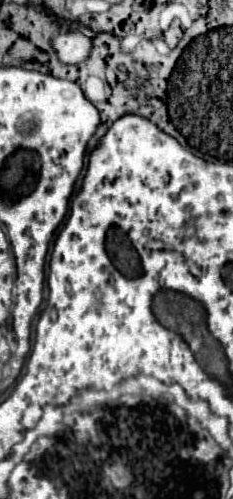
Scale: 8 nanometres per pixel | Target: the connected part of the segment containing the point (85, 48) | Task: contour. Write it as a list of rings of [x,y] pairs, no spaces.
[[[66,30],[50,40],[54,52],[58,54],[58,60],[62,64],[80,64],[90,56],[92,50],[92,40],[80,32]]]

